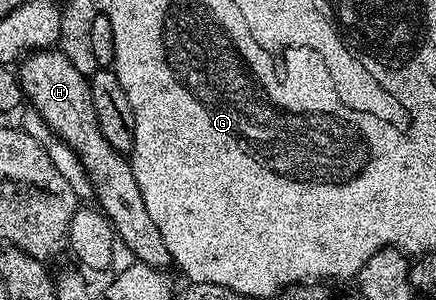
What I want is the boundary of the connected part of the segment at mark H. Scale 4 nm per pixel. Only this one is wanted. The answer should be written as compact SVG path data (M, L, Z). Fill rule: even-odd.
M60 49L34 50L26 54L19 63L21 93L24 101L49 126L52 134L56 134L65 142L84 166L89 182L93 185L93 198L102 214L113 226L116 241L121 242L133 253L136 261L147 264L156 270L165 270L173 266L171 252L167 252L167 244L163 236L159 236L159 228L155 220L147 213L147 204L143 204L143 192L139 192L139 184L135 180L132 163L117 150L111 148L99 130L95 119L94 104L91 103L89 84L86 75L81 74L76 66Z

